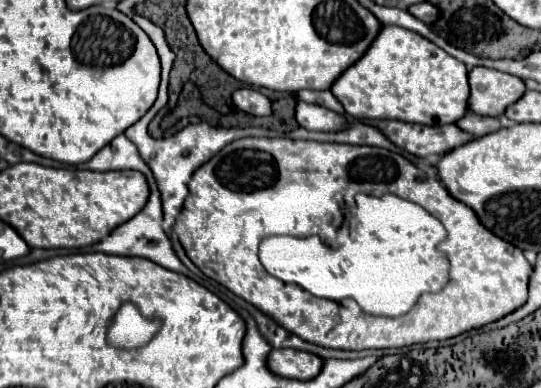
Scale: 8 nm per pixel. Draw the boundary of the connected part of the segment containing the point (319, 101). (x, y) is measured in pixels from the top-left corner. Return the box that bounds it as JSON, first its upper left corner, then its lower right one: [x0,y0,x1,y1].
[296,91,344,113]

